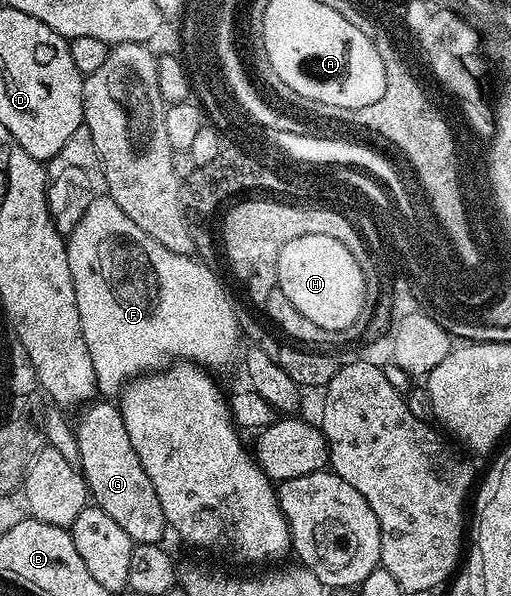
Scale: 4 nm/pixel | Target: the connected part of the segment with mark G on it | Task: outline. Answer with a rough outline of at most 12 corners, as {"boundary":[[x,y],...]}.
{"boundary":[[120,407],[75,424],[92,503],[134,544],[161,544],[163,502]]}

